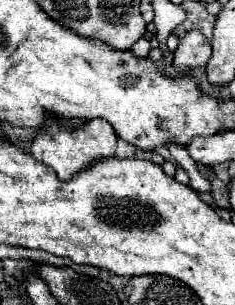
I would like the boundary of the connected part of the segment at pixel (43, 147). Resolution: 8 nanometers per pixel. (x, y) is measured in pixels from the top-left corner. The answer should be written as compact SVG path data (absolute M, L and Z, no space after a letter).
M47 112L45 122L37 130L37 136L35 136L33 144L31 144L31 154L39 162L51 166L61 180L69 180L75 172L79 172L81 168L91 164L95 158L113 156L115 146L117 146L117 134L113 132L113 126L107 120L93 118L93 120L85 120L79 126L71 126L69 120L49 116L49 112Z

